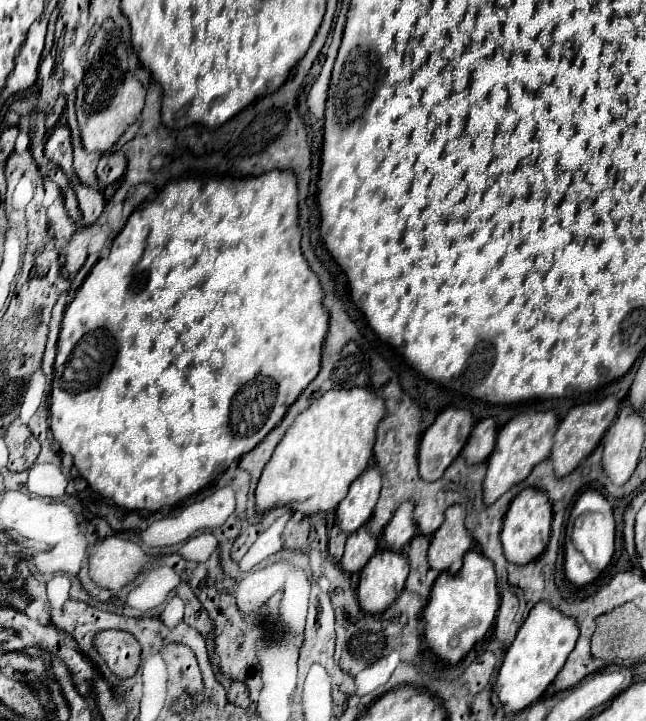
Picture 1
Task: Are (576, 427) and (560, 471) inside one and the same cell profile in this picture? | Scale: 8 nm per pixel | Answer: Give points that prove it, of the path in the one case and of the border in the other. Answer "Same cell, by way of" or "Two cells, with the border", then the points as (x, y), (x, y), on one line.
Same cell, by way of (561, 467)

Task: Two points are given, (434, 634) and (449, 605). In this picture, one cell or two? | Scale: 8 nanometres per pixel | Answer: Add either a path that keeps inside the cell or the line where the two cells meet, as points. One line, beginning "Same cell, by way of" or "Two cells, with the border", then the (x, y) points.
Same cell, by way of (451, 626)

